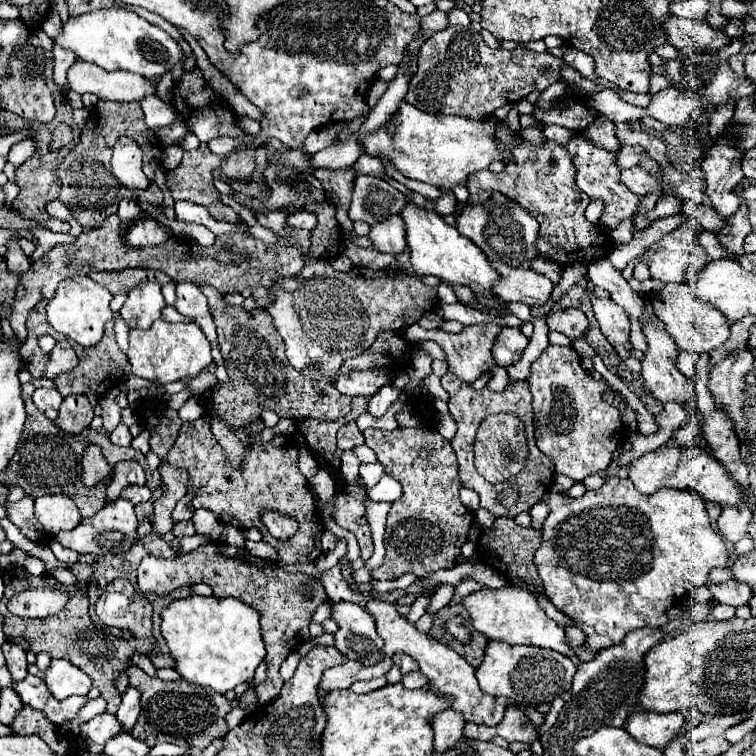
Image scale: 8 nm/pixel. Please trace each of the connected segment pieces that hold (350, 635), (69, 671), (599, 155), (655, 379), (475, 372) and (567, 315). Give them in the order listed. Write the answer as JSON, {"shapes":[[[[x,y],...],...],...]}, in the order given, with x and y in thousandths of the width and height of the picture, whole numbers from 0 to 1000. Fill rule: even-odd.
{"shapes":[[[[433,792],[438,800],[438,819],[446,824],[446,837],[443,837],[443,856],[467,874],[475,874],[480,880],[493,880],[507,872],[507,845],[496,835],[496,821],[488,816],[485,808],[480,808],[472,798],[454,795],[454,798],[440,798]]],[[[86,872],[67,874],[60,890],[60,903],[73,925],[89,925],[94,919],[115,919],[120,911],[118,893]]],[[[761,176],[755,181],[755,187],[750,189],[750,200],[763,221],[763,245],[769,253],[774,253],[782,263],[798,263],[800,266],[800,279],[795,284],[795,295],[803,300],[803,303],[813,303],[824,290],[835,287],[840,282],[840,276],[845,274],[845,263],[843,258],[837,258],[827,245],[819,242],[819,229],[821,224],[813,216],[813,202],[806,202],[800,197],[792,197],[787,194],[784,189],[779,189],[769,176]]],[[[856,427],[851,435],[853,435],[851,440],[856,446],[858,462],[853,464],[853,472],[851,472],[848,483],[851,483],[851,501],[853,501],[853,509],[856,509],[858,520],[866,528],[872,528],[877,536],[890,530],[890,533],[903,533],[903,536],[914,538],[914,529],[917,530],[919,526],[918,507],[911,501],[906,501],[906,496],[896,488],[898,462],[896,462],[893,451],[885,446],[877,427]]],[[[549,427],[549,430],[544,430],[541,435],[533,435],[533,443],[536,443],[536,451],[541,451],[541,454],[546,454],[546,456],[552,456],[552,454],[557,454],[557,451],[565,451],[565,448],[581,454],[581,456],[589,462],[589,467],[591,467],[594,488],[597,488],[607,501],[612,501],[612,504],[620,507],[620,504],[634,501],[634,496],[636,496],[639,491],[647,491],[647,488],[652,488],[652,485],[657,483],[657,480],[652,478],[649,459],[652,459],[652,448],[657,446],[657,440],[663,440],[663,435],[665,435],[665,430],[660,430],[660,427],[636,427],[636,430],[620,430],[620,433],[615,433],[610,440],[591,440],[591,438],[586,438],[586,435],[570,435],[570,438],[565,438],[565,435],[560,435],[560,433],[554,433],[554,430]]],[[[731,409],[731,417],[721,419],[726,438],[739,438],[755,451],[772,446],[779,431],[775,417],[766,409]]]]}

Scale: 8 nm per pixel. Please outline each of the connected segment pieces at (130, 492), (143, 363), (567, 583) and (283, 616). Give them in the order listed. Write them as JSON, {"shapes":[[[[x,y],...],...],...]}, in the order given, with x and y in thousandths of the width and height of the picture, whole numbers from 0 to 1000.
{"shapes":[[[[168,642],[163,649],[160,649],[160,657],[165,657],[165,660],[173,660],[179,668],[181,665],[187,665],[187,663],[197,663],[200,660],[200,647],[194,644],[194,642],[189,642],[189,644],[176,644],[176,642]]],[[[208,422],[197,435],[173,435],[171,438],[171,464],[168,464],[173,493],[194,501],[208,509],[237,504],[245,499],[258,499],[279,478],[279,459],[261,427],[221,427]]],[[[811,631],[798,644],[787,647],[787,649],[776,649],[766,660],[747,660],[742,652],[726,649],[726,652],[721,652],[721,657],[716,663],[721,663],[729,676],[726,676],[726,684],[721,687],[721,692],[718,692],[718,713],[716,713],[716,724],[708,731],[708,747],[713,753],[713,763],[718,769],[721,787],[726,790],[726,795],[737,806],[742,806],[750,816],[755,816],[761,821],[763,832],[769,832],[774,837],[776,845],[774,845],[771,856],[776,861],[782,861],[782,864],[790,864],[790,861],[795,861],[800,856],[808,856],[808,853],[816,853],[829,840],[829,835],[835,835],[835,832],[843,832],[843,829],[874,829],[874,827],[880,827],[885,821],[882,819],[882,806],[890,803],[890,800],[896,800],[893,798],[896,792],[901,792],[914,779],[933,774],[940,753],[946,753],[946,750],[962,750],[962,745],[964,745],[962,718],[943,700],[940,687],[938,687],[935,673],[933,673],[930,657],[922,655],[922,652],[917,652],[917,649],[906,652],[906,649],[896,649],[896,647],[882,647],[880,644],[880,647],[872,647],[864,655],[851,655],[851,652],[845,652],[837,644],[837,639],[832,634]]],[[[282,718],[282,721],[266,721],[258,729],[239,734],[234,739],[208,739],[208,737],[192,737],[184,747],[184,779],[189,784],[224,784],[231,779],[242,779],[245,771],[274,771],[282,779],[282,787],[287,790],[311,790],[329,803],[340,806],[348,816],[345,835],[348,848],[353,853],[351,880],[353,880],[353,898],[337,909],[343,933],[351,933],[361,927],[372,909],[374,898],[369,893],[369,882],[377,874],[377,869],[390,858],[390,853],[411,845],[409,840],[409,824],[414,808],[427,798],[430,779],[427,774],[417,774],[417,792],[403,795],[393,787],[396,771],[406,766],[406,761],[382,761],[374,758],[361,742],[340,742],[327,726],[306,724],[298,718]]]]}

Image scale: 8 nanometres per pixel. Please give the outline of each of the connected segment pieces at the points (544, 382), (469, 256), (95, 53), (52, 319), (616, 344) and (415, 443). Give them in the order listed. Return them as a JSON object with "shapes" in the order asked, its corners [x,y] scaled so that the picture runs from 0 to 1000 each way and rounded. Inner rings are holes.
{"shapes":[[[[729,456],[716,467],[713,475],[702,480],[702,496],[700,496],[700,515],[705,520],[705,562],[708,562],[708,581],[710,591],[731,607],[734,623],[742,628],[750,628],[761,636],[771,636],[774,631],[798,623],[811,604],[811,597],[819,591],[821,581],[827,581],[829,567],[821,560],[821,549],[813,538],[803,536],[795,528],[795,520],[803,517],[800,504],[787,504],[771,485],[769,472],[758,459],[739,459]]],[[[536,263],[536,274],[530,276],[530,290],[536,295],[536,316],[541,345],[552,364],[575,364],[581,369],[615,377],[631,393],[644,393],[652,385],[652,374],[660,369],[657,358],[647,351],[639,332],[626,324],[618,313],[612,313],[602,300],[591,298],[583,284],[567,276],[552,274],[544,263]]],[[[128,12],[91,22],[81,30],[81,44],[73,49],[73,57],[83,65],[94,65],[102,78],[126,83],[139,94],[163,91],[189,102],[213,102],[242,75],[231,52],[168,12]]],[[[91,366],[83,369],[73,385],[73,393],[61,406],[62,425],[70,435],[110,459],[128,456],[136,446],[136,433],[149,422],[149,411],[144,409],[144,398],[149,390],[120,366]]],[[[782,390],[782,401],[798,443],[803,446],[813,467],[821,475],[827,475],[827,470],[837,464],[832,454],[832,419],[827,419],[827,411],[819,403],[813,403],[813,398],[808,396],[792,396]]],[[[485,567],[480,575],[483,586],[499,599],[501,612],[507,612],[512,626],[533,642],[533,655],[520,665],[512,684],[509,742],[501,753],[491,753],[491,766],[525,766],[533,758],[565,763],[578,753],[597,753],[599,739],[602,745],[610,742],[610,724],[618,718],[618,705],[626,697],[623,676],[615,673],[604,657],[608,636],[597,586],[575,567]],[[557,589],[567,594],[567,610],[552,602]]]]}

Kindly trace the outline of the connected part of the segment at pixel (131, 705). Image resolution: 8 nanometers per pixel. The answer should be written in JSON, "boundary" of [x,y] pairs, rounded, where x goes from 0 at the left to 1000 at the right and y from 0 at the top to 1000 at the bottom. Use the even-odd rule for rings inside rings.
{"boundary":[[[168,909],[168,914],[160,922],[160,933],[157,933],[155,943],[152,943],[157,956],[163,959],[163,964],[168,970],[176,964],[176,959],[179,959],[179,954],[184,948],[184,922],[187,922],[187,917],[181,911]]]}

